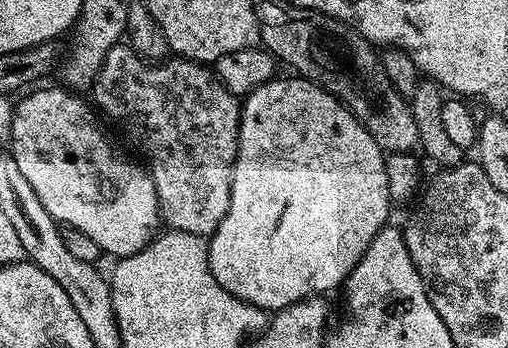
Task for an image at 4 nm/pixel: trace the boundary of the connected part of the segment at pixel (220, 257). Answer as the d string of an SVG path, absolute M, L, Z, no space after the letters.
M276 76L270 82L256 87L242 99L239 111L239 147L231 173L229 210L225 212L214 234L210 235L207 248L213 280L217 280L217 284L233 297L268 312L284 310L303 298L326 295L326 290L331 290L334 286L342 287L361 260L361 256L365 254L365 248L369 248L369 244L373 242L373 236L377 236L382 226L388 225L387 213L393 210L386 179L385 154L373 140L373 136L369 136L369 132L338 98L334 98L327 90L322 90L319 83L302 76L290 77Z

